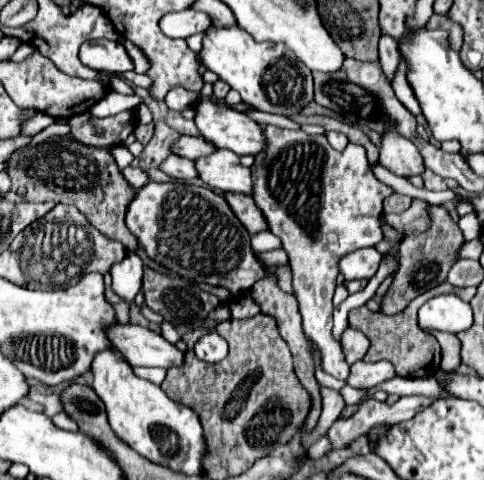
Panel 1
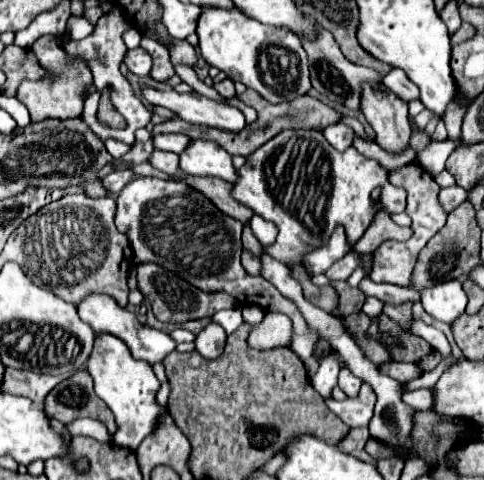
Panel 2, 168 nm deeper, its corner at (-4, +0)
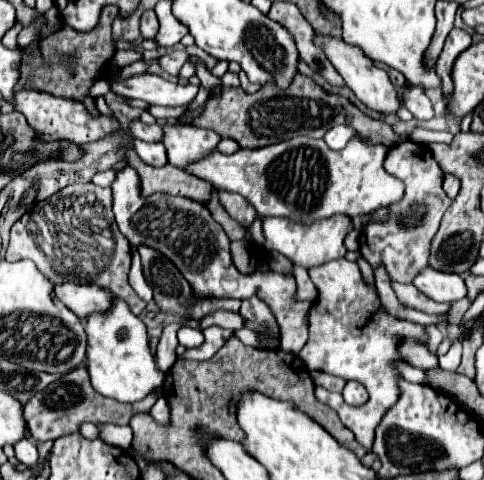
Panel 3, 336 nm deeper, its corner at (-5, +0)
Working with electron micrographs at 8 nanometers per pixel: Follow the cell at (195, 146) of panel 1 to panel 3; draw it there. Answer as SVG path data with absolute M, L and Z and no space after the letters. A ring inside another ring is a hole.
M133 120L131 122L131 136L143 140L143 142L163 142L163 128L159 124L153 124L153 126L147 126L139 120Z

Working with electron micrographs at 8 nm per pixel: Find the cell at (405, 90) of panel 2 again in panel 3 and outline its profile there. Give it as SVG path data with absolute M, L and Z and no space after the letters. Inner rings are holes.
M411 84L405 86L403 88L403 104L417 120L431 120L433 118L431 100L425 96L425 92L421 88L415 88Z

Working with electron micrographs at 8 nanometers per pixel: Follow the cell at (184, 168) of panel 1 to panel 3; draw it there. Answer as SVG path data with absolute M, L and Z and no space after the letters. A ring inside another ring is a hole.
M135 140L135 152L149 166L165 166L169 162L163 144L149 144L149 142Z

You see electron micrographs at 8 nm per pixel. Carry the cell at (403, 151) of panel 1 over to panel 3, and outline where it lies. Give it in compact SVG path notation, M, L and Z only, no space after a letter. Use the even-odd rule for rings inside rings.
M317 34L317 40L319 44L323 42L323 48L327 52L327 58L331 60L331 64L335 66L335 70L343 76L343 80L347 82L347 86L353 90L353 94L373 112L379 112L383 116L387 114L397 114L397 110L403 106L401 104L401 98L397 94L397 88L391 84L389 76L385 70L373 66L371 58L367 58L363 52L359 52L359 48L351 46L351 44L345 44L343 40L335 40L331 36L321 36Z

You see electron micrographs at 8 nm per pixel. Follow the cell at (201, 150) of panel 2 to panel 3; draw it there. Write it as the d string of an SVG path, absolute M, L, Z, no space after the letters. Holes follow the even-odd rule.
M167 124L163 132L165 132L163 144L167 148L169 162L183 170L195 162L205 160L211 154L211 150L215 150L217 144L221 142L221 138L215 132L193 128L189 124L185 124L183 128Z

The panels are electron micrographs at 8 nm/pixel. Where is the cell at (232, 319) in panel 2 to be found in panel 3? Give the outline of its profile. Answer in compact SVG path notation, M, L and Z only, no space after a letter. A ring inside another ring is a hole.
M243 328L241 329L241 332L237 330L237 332L234 332L234 335L243 342L243 344L248 346L253 346L256 348L260 347L259 338L257 336L257 333L248 329Z

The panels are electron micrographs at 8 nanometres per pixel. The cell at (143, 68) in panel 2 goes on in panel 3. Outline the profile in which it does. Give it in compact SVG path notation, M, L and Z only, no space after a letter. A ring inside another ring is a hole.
M171 52L171 54L163 54L163 56L159 56L159 66L161 66L167 74L177 76L177 72L179 72L179 68L185 64L187 56L189 56L187 52Z

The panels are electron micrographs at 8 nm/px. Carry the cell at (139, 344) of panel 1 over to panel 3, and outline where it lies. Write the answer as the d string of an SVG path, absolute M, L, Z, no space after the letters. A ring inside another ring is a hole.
M65 282L53 288L57 298L73 310L81 320L89 318L95 312L109 312L113 308L113 292L97 284L75 284Z

